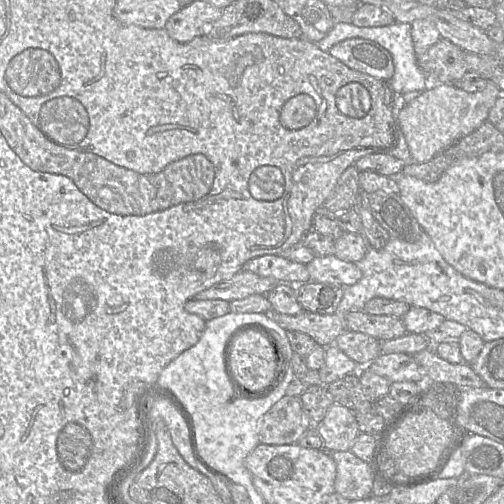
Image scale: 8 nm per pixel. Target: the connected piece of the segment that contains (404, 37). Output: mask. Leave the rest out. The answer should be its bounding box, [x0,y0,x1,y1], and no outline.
[315,21,430,95]

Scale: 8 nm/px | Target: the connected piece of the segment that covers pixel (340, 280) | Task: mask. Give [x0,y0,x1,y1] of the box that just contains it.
[307,255,362,285]

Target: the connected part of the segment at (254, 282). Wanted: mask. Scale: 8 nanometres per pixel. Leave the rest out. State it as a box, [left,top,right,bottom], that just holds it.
[193,270,278,302]

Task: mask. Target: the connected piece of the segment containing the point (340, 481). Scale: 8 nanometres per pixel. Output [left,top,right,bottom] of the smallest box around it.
[331,451,375,501]

